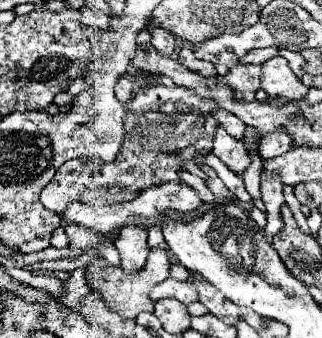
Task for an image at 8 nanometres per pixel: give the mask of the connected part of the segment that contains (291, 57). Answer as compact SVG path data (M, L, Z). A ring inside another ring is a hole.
M279 49L279 55L287 59L289 67L291 67L297 75L303 75L303 69L301 69L301 67L303 67L305 59L303 59L299 53L293 53L293 51L289 51L289 49Z

